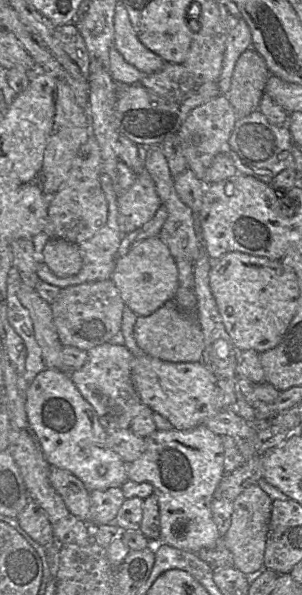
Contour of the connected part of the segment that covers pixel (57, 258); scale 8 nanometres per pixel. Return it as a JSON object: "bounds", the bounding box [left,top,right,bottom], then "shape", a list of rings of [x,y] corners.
{"bounds":[42,238,82,278],"shape":[[[50,238],[42,251],[43,263],[59,278],[76,275],[82,266],[78,245],[62,239]]]}

